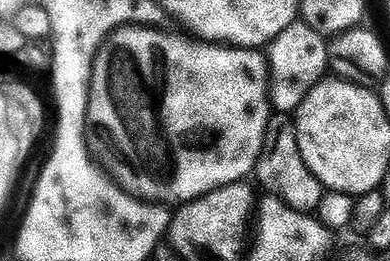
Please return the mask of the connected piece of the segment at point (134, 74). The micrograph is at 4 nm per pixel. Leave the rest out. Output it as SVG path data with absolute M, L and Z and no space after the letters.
M125 24L119 26L117 30L110 31L102 39L101 45L94 53L94 66L88 73L90 99L86 104L86 116L89 125L91 127L94 125L98 129L99 136L106 141L106 146L110 149L103 158L100 158L100 165L118 183L118 187L141 202L157 204L163 208L177 208L197 198L203 198L216 188L249 179L254 174L254 165L258 162L262 151L264 136L272 113L270 63L267 55L258 48L215 44L199 40L194 36L187 36L185 33L182 33L183 35L169 34L166 30L153 30L154 28L150 24Z

